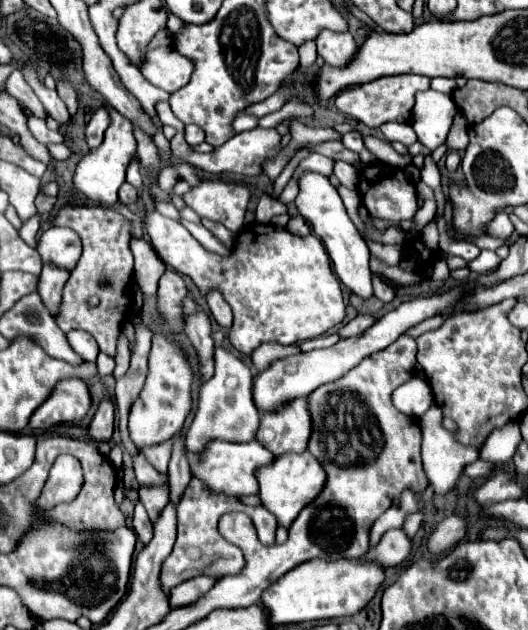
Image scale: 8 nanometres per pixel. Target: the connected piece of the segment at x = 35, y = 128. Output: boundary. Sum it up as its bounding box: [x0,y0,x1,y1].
[28,115,64,145]

